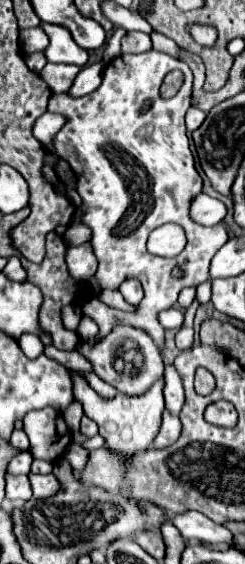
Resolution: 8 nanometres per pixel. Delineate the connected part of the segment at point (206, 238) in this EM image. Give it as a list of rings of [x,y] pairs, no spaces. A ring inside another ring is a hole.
[[[147,50],[143,54],[121,54],[113,58],[95,92],[81,98],[53,94],[49,100],[51,112],[67,116],[67,124],[55,136],[55,152],[69,162],[77,176],[75,190],[83,198],[83,222],[93,230],[91,244],[99,266],[131,266],[131,278],[137,278],[145,292],[135,312],[111,308],[99,298],[89,300],[81,312],[99,326],[97,336],[87,340],[89,346],[101,342],[115,326],[125,324],[149,332],[157,348],[163,350],[165,332],[157,314],[177,302],[181,288],[199,286],[209,278],[211,258],[229,240],[225,226],[205,228],[189,218],[189,200],[201,192],[201,176],[195,170],[183,120],[191,106],[191,90],[193,72],[183,60]],[[175,68],[185,74],[185,82],[177,96],[163,100],[159,96],[161,82]],[[145,102],[151,102],[151,106],[141,112]],[[165,222],[175,222],[187,232],[187,246],[175,258],[155,256],[145,248],[149,234]],[[173,268],[181,268],[183,276],[175,278],[171,274]]]

